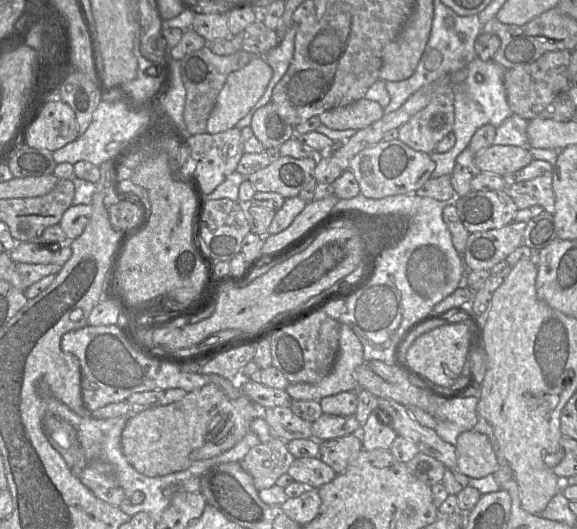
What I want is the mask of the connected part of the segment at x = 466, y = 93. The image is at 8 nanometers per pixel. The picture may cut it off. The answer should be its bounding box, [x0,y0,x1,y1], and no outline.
[430,56,513,178]

